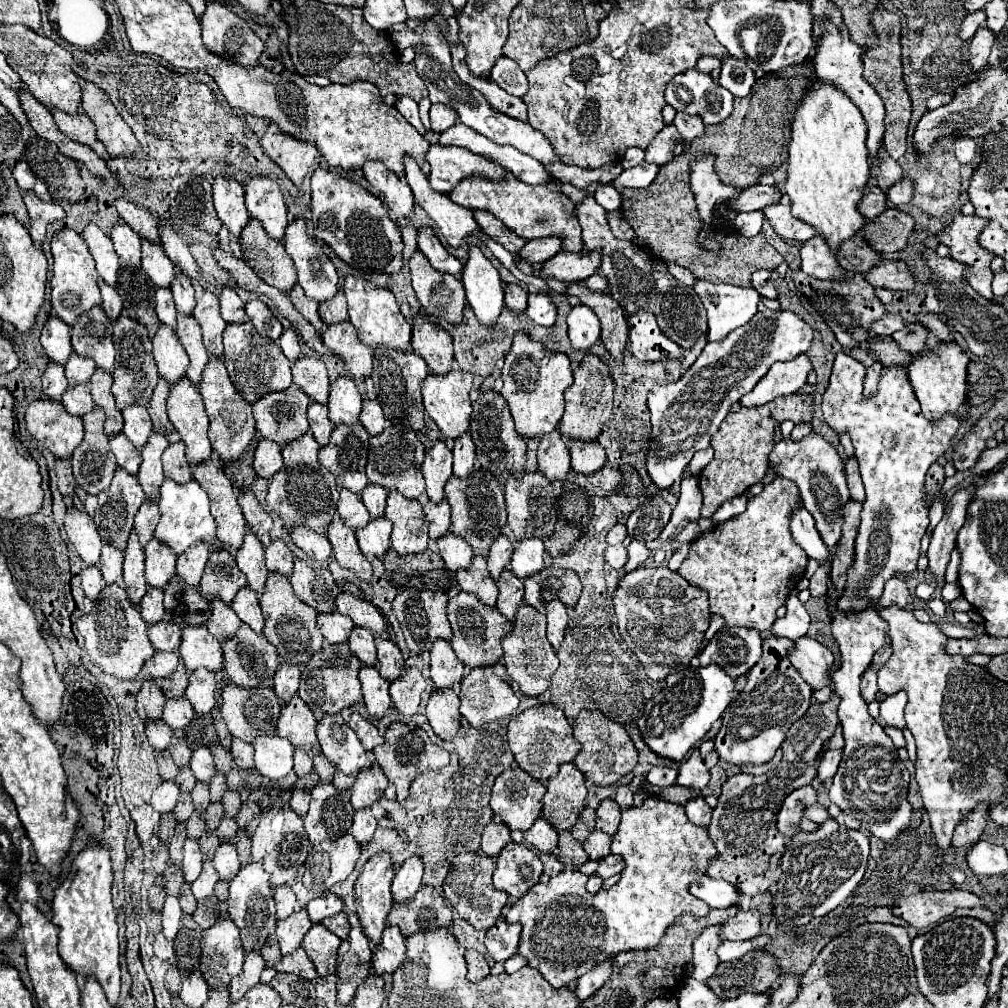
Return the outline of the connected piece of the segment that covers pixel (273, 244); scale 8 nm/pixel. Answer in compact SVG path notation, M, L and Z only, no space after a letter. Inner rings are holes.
M249 219L241 231L239 245L243 251L245 263L269 285L289 293L295 285L295 267L281 241L269 239L259 219Z

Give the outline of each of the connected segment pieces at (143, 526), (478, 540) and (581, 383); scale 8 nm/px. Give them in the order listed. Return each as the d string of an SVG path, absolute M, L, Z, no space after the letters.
M145 499L145 503L139 507L137 515L135 515L135 531L139 535L139 543L145 547L149 543L149 539L153 537L153 531L157 527L159 521L159 507L157 501L153 499Z
M471 471L469 477L451 477L445 485L445 497L451 503L451 531L461 535L475 551L475 555L489 555L489 547L507 523L503 499L503 475L489 475L489 471Z
M587 353L573 375L575 375L573 385L565 389L565 413L563 413L559 431L565 437L577 437L583 441L585 439L597 439L601 427L611 417L611 409L613 409L615 383L611 379L609 365L603 363L597 355Z

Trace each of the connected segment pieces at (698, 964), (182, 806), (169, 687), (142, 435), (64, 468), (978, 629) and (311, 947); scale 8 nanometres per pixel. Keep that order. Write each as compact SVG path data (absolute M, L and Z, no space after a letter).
M715 925L715 927L707 927L693 943L693 965L695 965L695 971L693 971L693 977L697 981L707 981L717 965L719 965L719 957L717 957L717 945L721 943L721 937L719 937L719 931L721 927Z
M181 793L181 799L177 801L177 807L175 807L175 819L179 821L179 823L183 823L183 821L187 821L189 819L189 815L193 813L193 803L191 803L191 795L185 795L185 793Z
M181 659L177 663L177 671L169 679L161 679L159 685L161 685L161 691L165 693L167 699L181 697L185 693L185 687L187 687L187 671L185 671L185 665L181 663Z
M129 405L125 411L123 411L123 419L125 419L125 427L123 427L123 433L129 437L129 441L141 449L149 435L151 435L151 419L149 419L149 413L145 407L141 405Z
M57 459L55 471L57 471L57 483L59 483L61 495L73 495L75 493L75 479L73 479L69 461L67 459Z
M937 623L937 627L949 637L949 639L953 639L953 637L975 637L975 635L981 635L981 633L985 633L985 629L983 629L983 623L979 623L979 625L973 625L973 627L963 627L963 625L949 625L949 623Z
M315 923L305 933L301 947L307 951L309 959L315 963L315 969L319 977L327 977L335 973L335 959L337 959L337 947L341 945L341 939L333 935L325 925Z

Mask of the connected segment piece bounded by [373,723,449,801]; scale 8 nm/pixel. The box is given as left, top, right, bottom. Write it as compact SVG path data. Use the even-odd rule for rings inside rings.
M391 723L385 731L385 743L375 747L373 753L375 753L375 763L385 771L385 775L389 777L389 783L395 785L399 801L407 799L409 785L417 773L427 769L441 769L449 763L449 753L441 745L433 743L423 729L419 727L411 729L409 725L403 725L403 723Z

